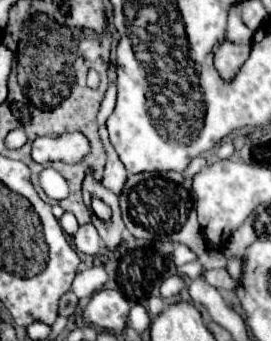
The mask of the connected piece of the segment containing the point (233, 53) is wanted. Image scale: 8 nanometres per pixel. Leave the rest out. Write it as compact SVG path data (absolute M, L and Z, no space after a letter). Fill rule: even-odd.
M224 39L214 53L214 65L224 79L232 79L238 73L240 65L248 59L248 53L250 45L228 43L228 39Z

